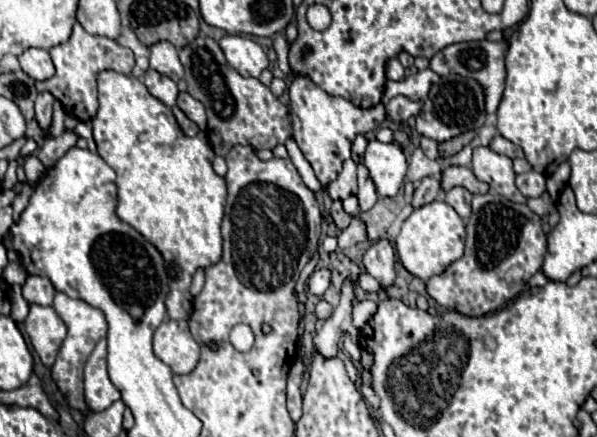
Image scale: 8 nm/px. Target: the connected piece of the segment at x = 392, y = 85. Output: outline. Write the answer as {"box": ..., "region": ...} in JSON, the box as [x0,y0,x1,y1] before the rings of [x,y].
{"box":[383,68,439,104],"region":[[[431,68],[419,70],[419,72],[411,74],[411,76],[407,76],[407,78],[401,80],[401,82],[387,80],[385,92],[383,92],[383,102],[387,104],[387,102],[389,102],[393,96],[397,96],[397,94],[403,94],[403,96],[407,96],[407,98],[411,98],[411,100],[421,100],[421,98],[427,96],[431,84],[435,84],[437,80],[439,80],[439,76],[437,76]]]}

